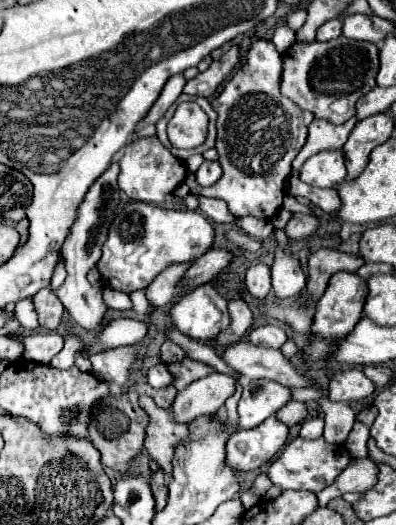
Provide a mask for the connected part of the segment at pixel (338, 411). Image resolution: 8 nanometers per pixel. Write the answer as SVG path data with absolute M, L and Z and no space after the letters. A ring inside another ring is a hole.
M292 388L292 398L294 400L315 400L319 402L324 416L324 432L323 438L328 444L336 444L342 446L354 426L354 410L351 408L350 402L332 402L328 397L320 392L316 392L314 388Z

